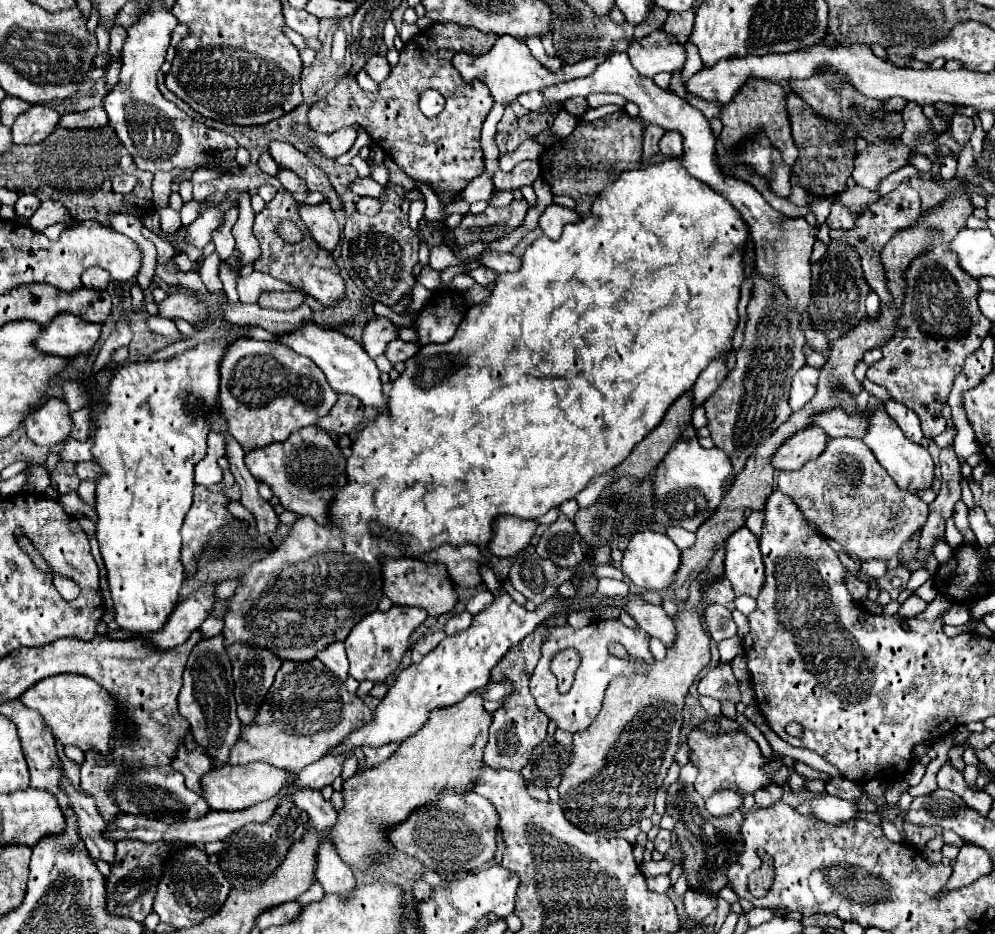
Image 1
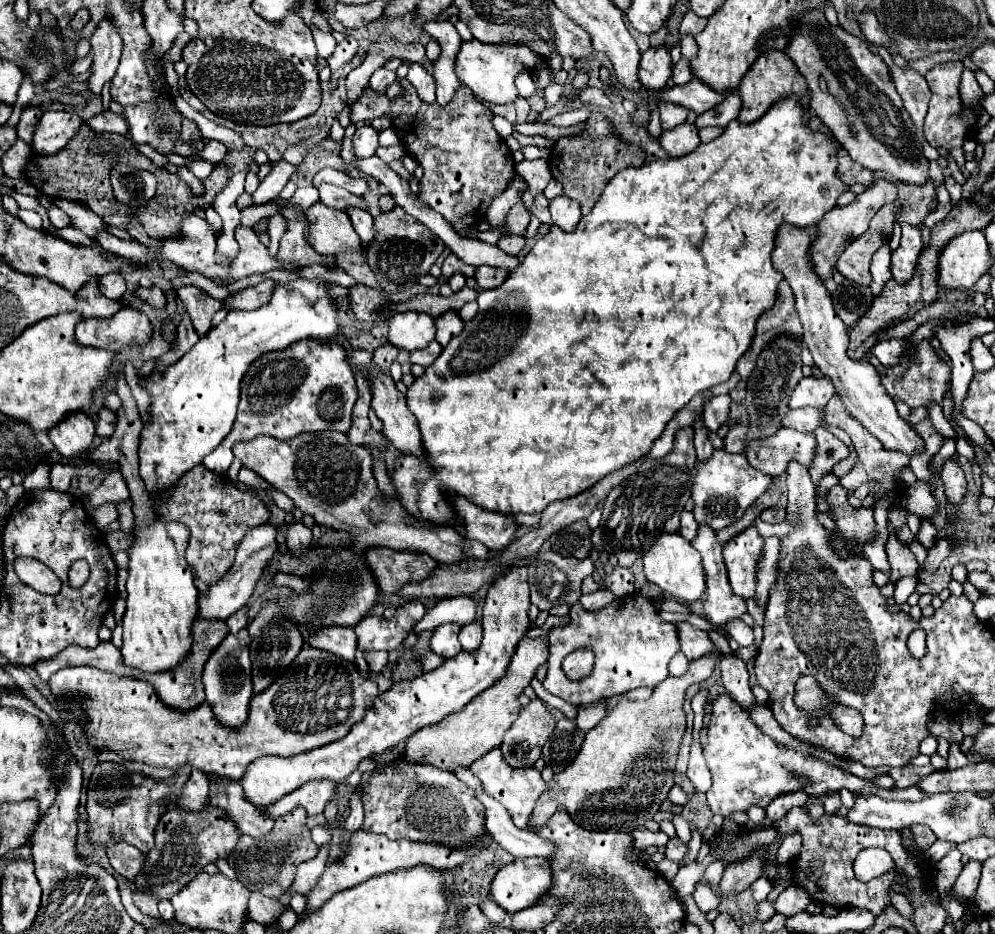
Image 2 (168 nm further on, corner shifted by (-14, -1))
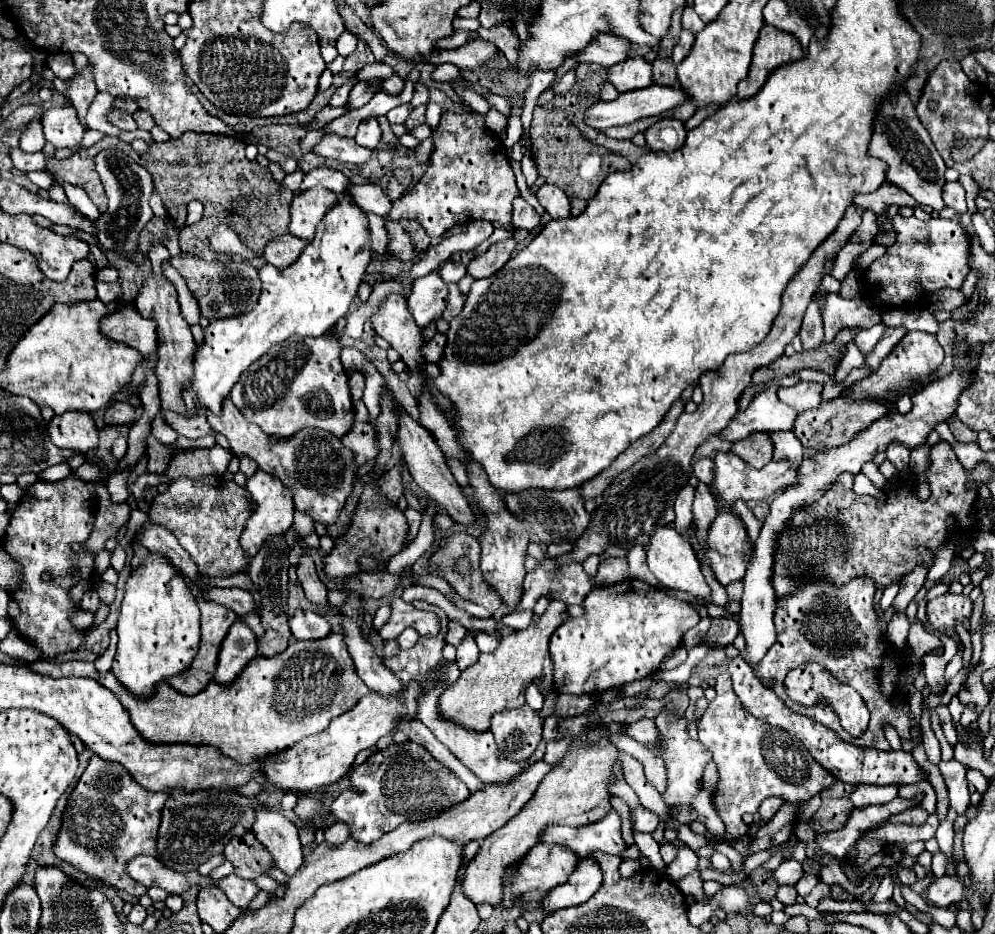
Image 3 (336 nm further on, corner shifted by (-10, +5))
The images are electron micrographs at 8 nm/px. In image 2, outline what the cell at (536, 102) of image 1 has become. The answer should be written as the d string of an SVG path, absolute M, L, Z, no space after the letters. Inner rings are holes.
M528 73L518 75L518 79L516 79L516 87L518 87L520 97L524 97L524 99L530 99L532 95L536 95L536 93L538 93L538 91L536 91L536 87L534 87L532 77L530 77Z

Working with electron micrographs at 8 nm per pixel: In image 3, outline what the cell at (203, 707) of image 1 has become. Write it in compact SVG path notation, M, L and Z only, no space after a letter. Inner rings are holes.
M238 619L222 643L214 681L220 685L230 685L248 665L248 661L256 657L256 649L256 635L242 619Z

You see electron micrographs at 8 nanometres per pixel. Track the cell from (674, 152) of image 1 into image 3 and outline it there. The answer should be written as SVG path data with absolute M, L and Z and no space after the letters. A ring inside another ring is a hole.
M660 119L644 131L650 151L676 151L684 145L686 129L678 119Z

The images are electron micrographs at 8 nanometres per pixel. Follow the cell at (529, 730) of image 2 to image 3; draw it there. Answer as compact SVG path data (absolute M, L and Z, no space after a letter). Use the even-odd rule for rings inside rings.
M528 705L498 711L492 715L490 731L498 749L516 763L526 761L542 739L542 717Z

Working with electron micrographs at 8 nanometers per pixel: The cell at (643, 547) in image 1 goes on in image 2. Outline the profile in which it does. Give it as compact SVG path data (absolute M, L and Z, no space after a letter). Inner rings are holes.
M680 533L660 535L652 547L644 553L644 575L650 583L658 585L666 595L682 601L692 603L704 595L704 569L700 563L698 551L694 551L692 543L688 543Z

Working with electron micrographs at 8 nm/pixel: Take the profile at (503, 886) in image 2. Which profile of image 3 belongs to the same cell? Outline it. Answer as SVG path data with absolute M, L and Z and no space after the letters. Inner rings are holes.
M538 843L512 875L512 891L524 895L530 891L550 891L568 881L578 865L578 855L558 843Z

